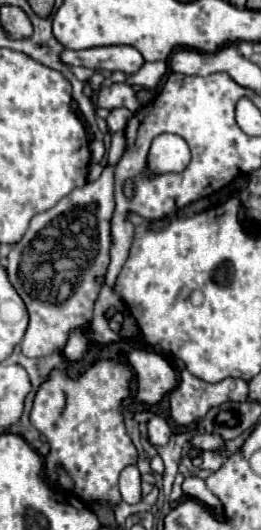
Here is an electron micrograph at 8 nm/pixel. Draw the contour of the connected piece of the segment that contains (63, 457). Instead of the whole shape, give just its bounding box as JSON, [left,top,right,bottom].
[31,360,137,502]

